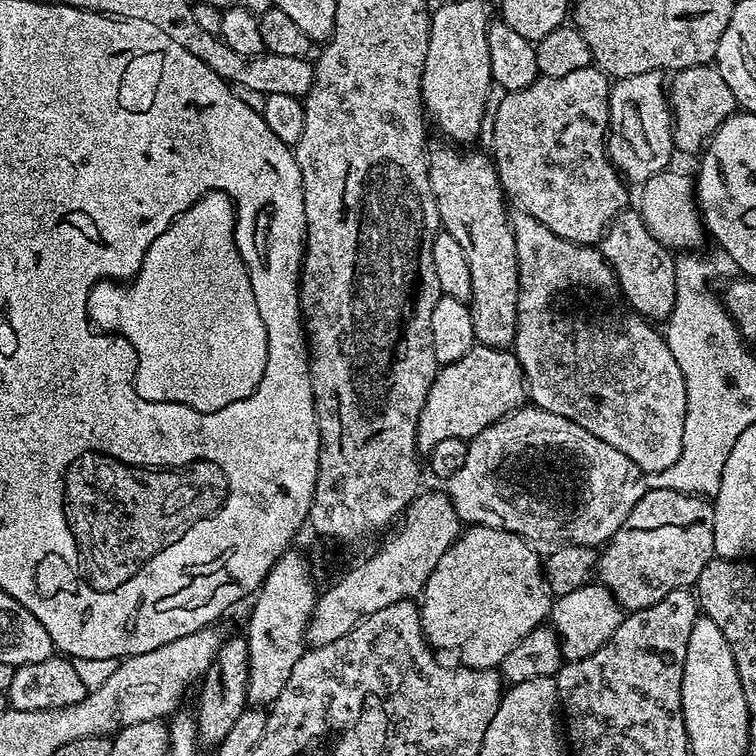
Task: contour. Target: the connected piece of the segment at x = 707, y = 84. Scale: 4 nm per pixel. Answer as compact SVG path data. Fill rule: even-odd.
M712 64L681 68L673 76L676 77L670 80L670 103L674 117L672 142L675 151L703 153L712 136L738 111L734 90L726 86L726 78L722 78Z

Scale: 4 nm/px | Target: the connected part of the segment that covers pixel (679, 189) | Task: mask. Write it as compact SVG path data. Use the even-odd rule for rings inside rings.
M665 170L654 174L643 184L638 211L650 234L659 244L669 250L696 250L706 240L706 227L702 219L693 177L683 176L680 172Z

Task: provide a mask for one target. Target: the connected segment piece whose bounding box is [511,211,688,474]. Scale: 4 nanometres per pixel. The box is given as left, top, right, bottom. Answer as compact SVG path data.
M517 211L511 217L512 233L516 239L516 257L518 258L518 270L520 271L520 293L518 294L518 322L516 323L516 343L514 351L518 362L524 371L524 383L526 385L526 396L535 407L542 410L550 410L550 414L562 414L562 418L570 418L570 422L578 422L582 430L590 430L594 438L602 438L614 450L622 450L630 462L634 462L646 474L661 472L666 470L666 466L674 466L678 462L678 454L682 454L682 430L686 426L686 382L674 354L670 354L670 346L664 341L663 335L659 331L655 332L653 325L645 320L643 316L631 311L624 310L620 312L572 312L567 300L592 300L595 296L612 296L617 295L618 281L616 273L608 259L600 252L596 246L581 246L571 244L568 240L558 238L542 222L530 218L530 214Z

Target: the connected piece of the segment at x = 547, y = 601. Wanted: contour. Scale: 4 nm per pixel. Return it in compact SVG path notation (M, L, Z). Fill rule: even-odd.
M473 524L461 531L460 535L456 537L456 541L446 550L446 554L442 554L442 558L438 558L438 566L434 566L430 578L426 578L423 593L418 600L424 639L432 645L433 649L439 650L441 653L443 653L442 651L457 652L460 655L459 663L465 668L496 668L503 665L510 650L514 650L514 646L518 646L518 642L522 642L522 638L526 638L526 634L530 634L530 630L541 627L549 619L554 597L544 574L542 556L539 556L532 548L535 547L518 534L497 528L487 528L481 524Z

